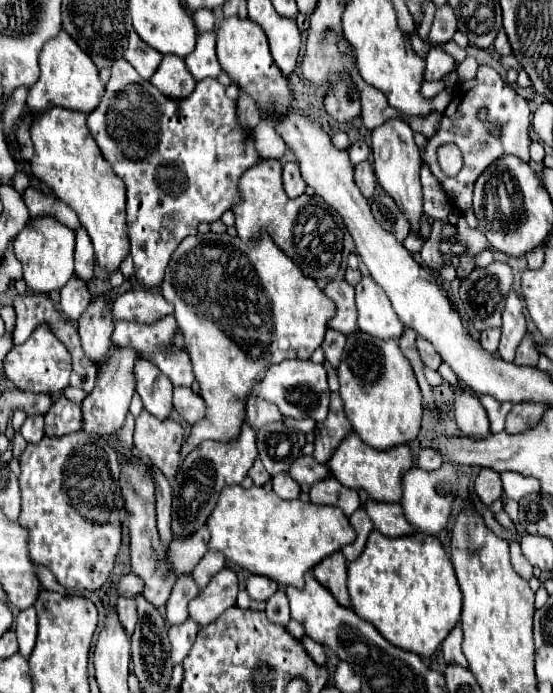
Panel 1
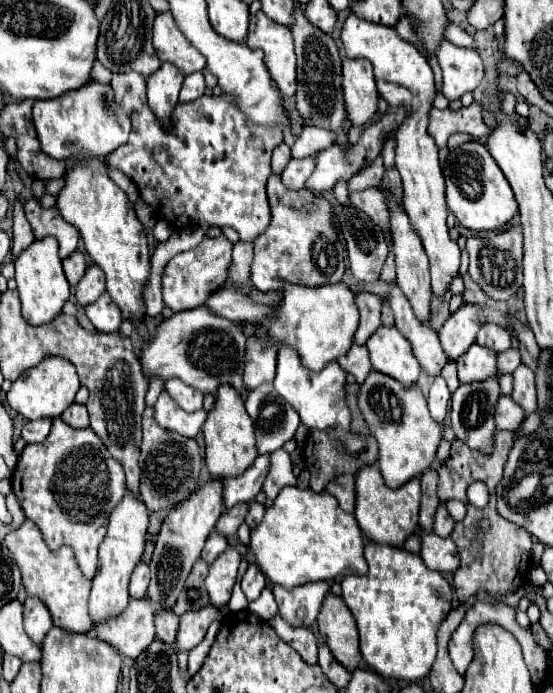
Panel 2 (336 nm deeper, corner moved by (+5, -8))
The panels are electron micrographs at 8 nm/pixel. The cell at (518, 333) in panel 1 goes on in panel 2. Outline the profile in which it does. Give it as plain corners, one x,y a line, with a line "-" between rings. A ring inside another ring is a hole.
474,343
464,355
456,359
460,383
484,381
496,373
496,352

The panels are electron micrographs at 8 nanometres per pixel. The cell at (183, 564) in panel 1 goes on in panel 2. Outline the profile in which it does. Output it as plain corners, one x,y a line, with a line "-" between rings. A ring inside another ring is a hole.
240,503
230,511
224,511
216,523
216,531
220,531
222,535
234,535
242,525
246,513
248,513
248,503

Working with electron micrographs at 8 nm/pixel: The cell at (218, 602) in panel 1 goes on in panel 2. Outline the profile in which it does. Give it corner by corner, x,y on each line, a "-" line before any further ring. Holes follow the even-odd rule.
228,547
218,559
210,565
210,573
206,577
206,589
210,595
212,605
226,605
232,595
232,587
238,579
240,567
240,553

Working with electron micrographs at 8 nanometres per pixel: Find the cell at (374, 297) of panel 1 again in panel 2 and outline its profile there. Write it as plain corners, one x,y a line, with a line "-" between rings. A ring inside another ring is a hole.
380,327
366,343
372,369
390,375
404,387
412,387
420,375
420,363
412,353
410,341
396,327

